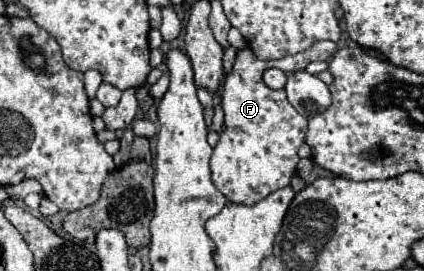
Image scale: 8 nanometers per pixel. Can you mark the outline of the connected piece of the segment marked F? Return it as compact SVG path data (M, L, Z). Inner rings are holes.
M330 40L316 42L312 48L294 56L271 61L258 60L250 48L238 50L234 70L226 76L222 86L224 126L210 160L212 182L228 202L254 206L268 194L288 186L300 160L298 148L304 144L306 118L298 114L286 100L284 90L272 90L262 82L262 72L266 68L277 68L285 72L304 70L308 62L330 60L334 52L336 42Z

